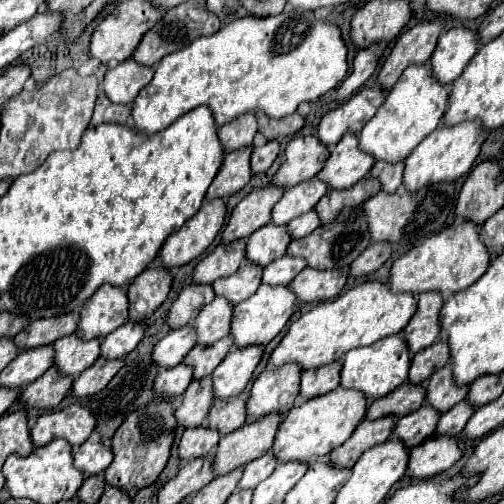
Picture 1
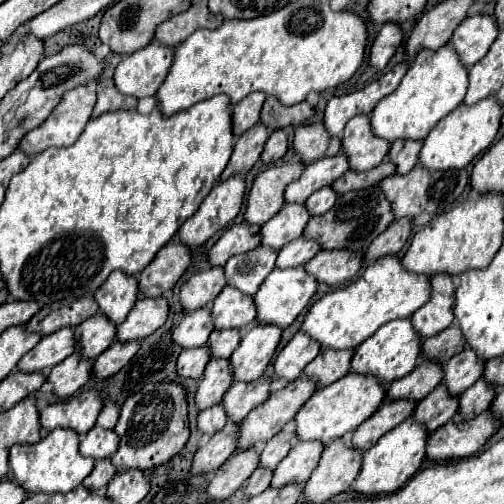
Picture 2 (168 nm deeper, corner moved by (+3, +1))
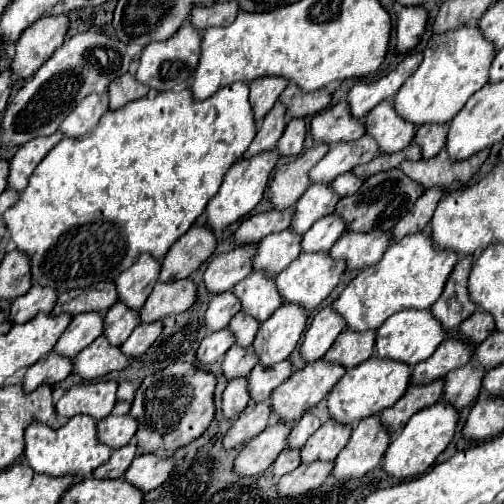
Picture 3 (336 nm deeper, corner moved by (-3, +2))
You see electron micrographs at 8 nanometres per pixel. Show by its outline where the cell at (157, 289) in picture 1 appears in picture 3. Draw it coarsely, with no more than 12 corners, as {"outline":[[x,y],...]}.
{"outline":[[206,222],[192,226],[162,260],[160,282],[188,278],[216,250]]}

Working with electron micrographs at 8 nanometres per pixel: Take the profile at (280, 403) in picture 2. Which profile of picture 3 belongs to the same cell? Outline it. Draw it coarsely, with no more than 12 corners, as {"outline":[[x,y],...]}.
{"outline":[[306,364],[274,390],[272,410],[296,422],[328,396],[344,372]]}

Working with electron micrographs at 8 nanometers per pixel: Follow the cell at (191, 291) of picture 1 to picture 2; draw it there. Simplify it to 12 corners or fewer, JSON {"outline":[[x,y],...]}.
{"outline":[[224,269],[192,275],[180,289],[184,311],[210,305],[224,289]]}

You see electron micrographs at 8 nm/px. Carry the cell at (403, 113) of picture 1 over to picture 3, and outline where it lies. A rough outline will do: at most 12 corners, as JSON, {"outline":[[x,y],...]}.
{"outline":[[476,24],[434,34],[394,96],[416,126],[448,124],[488,82]]}

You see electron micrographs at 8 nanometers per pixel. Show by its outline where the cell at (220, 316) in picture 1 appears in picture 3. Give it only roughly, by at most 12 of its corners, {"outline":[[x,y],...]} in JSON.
{"outline":[[264,270],[234,286],[242,312],[258,322],[282,306]]}

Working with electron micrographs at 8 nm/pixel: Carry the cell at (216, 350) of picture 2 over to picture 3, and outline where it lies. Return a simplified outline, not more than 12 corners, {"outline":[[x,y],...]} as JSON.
{"outline":[[238,312],[228,330],[236,344],[250,346],[256,338],[258,322],[250,314]]}

